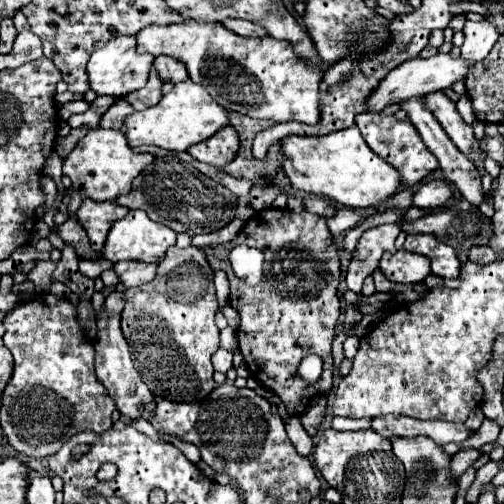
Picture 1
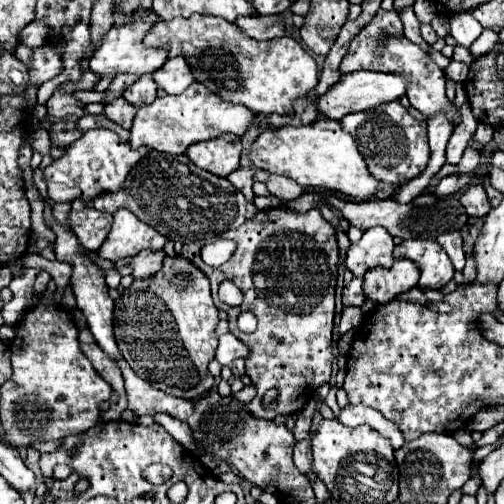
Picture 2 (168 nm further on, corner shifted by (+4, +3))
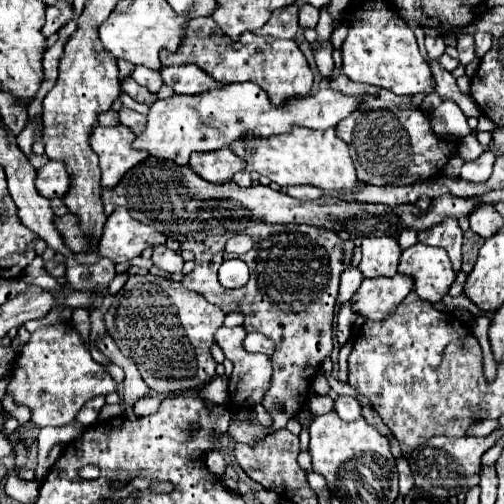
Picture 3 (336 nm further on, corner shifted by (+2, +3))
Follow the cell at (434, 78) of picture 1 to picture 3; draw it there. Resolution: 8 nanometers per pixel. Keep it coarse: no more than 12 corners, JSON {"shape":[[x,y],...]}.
{"shape":[[254,83],[150,107],[132,147],[186,165],[246,133],[336,127],[356,97],[324,89],[280,107]]}

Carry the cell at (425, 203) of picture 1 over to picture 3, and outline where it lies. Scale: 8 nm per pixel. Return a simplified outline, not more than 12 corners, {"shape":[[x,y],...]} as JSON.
{"shape":[[482,153],[462,165],[460,177],[482,183],[492,175],[494,155]]}

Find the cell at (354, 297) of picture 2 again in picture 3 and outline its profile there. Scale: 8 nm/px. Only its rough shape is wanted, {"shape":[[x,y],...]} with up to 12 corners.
{"shape":[[350,303],[338,311],[338,345],[348,341],[358,315],[352,313]]}

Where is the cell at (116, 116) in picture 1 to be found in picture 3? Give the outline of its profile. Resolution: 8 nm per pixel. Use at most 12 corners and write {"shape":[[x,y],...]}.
{"shape":[[122,107],[120,123],[140,135],[146,127],[146,115]]}

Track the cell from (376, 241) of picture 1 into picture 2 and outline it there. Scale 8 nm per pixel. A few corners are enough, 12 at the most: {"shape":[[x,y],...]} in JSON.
{"shape":[[370,227],[350,245],[346,267],[356,277],[392,267],[392,235]]}

